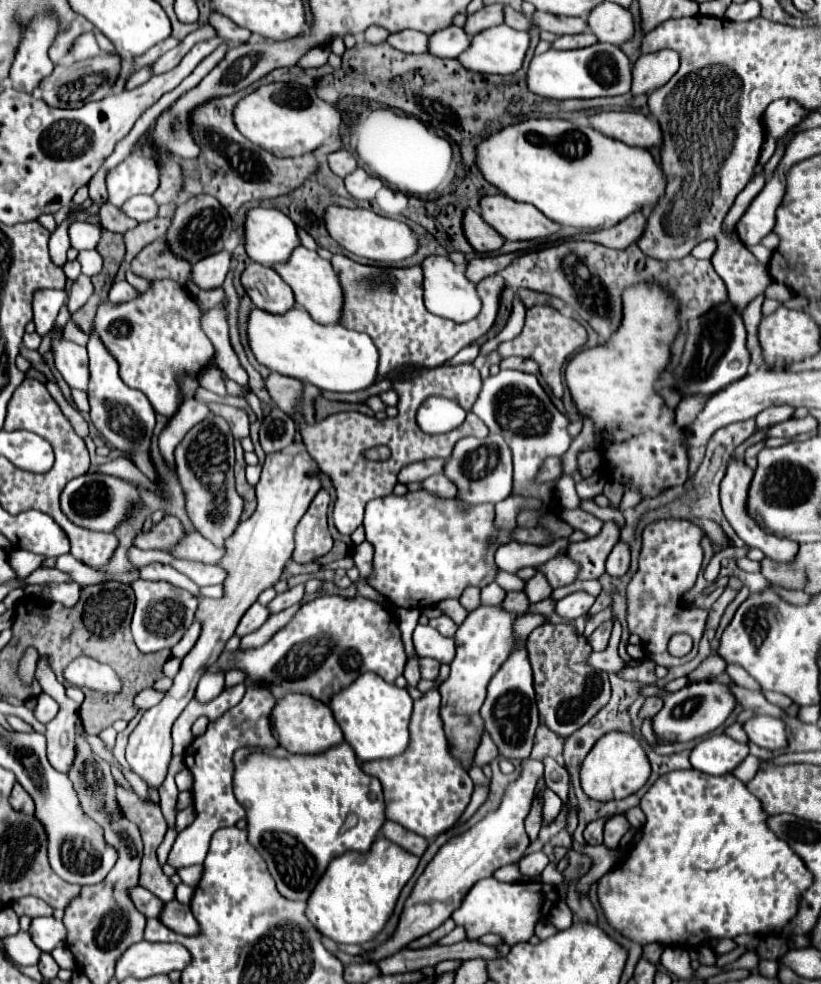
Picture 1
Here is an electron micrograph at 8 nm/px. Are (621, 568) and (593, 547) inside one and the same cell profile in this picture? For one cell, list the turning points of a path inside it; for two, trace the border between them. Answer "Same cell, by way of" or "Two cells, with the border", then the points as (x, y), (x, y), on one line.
Two cells, with the border (606, 573), (606, 560), (608, 559), (610, 552), (613, 550), (615, 543), (618, 543), (621, 540)

